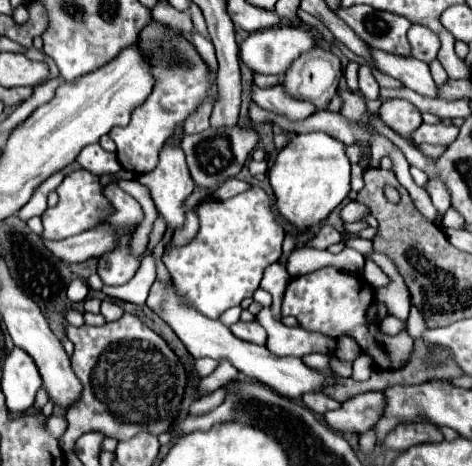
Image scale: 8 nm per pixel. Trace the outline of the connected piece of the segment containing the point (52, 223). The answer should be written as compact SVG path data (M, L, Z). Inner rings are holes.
M78 169L72 171L70 175L64 177L64 181L60 183L60 187L56 189L60 201L56 207L46 209L46 213L42 215L42 223L44 223L44 239L66 239L70 235L82 233L86 229L92 229L100 223L100 219L104 219L108 213L112 213L112 207L108 205L108 201L102 195L102 185L98 181L96 175L88 173L86 169Z

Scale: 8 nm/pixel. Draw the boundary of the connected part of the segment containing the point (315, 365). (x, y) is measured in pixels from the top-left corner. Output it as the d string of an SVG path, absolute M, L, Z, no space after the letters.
M320 353L304 357L304 365L310 367L310 369L316 369L316 371L328 369L328 361L330 361L330 355L320 355Z

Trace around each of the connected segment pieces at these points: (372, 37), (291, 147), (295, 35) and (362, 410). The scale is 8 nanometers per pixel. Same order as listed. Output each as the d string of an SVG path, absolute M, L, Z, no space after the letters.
M356 5L348 9L340 7L336 15L346 25L350 25L354 33L370 47L400 57L410 57L410 43L406 39L406 31L412 23L406 17L388 11L376 11L368 5Z
M324 133L292 137L268 171L280 215L296 227L310 227L326 219L328 213L336 209L350 193L350 167L346 145L342 141Z
M286 25L286 27L270 27L264 31L250 33L250 37L240 45L240 59L242 63L254 73L268 73L268 75L282 75L288 67L300 57L304 51L312 49L318 41L318 31L308 25Z
M372 391L356 395L344 401L338 409L324 413L324 421L330 429L346 433L364 433L382 417L384 413L384 393Z

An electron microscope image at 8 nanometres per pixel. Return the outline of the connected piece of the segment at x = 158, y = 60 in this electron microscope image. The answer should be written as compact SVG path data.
M148 23L138 37L138 47L144 53L144 61L150 67L154 77L154 89L148 99L132 111L132 119L126 127L114 127L110 131L112 141L118 145L118 161L126 171L132 173L150 173L158 163L158 153L164 147L164 141L174 135L174 129L192 115L206 97L218 101L216 77L210 75L204 59L198 55L196 47L190 41L184 41L182 35L172 33L160 23Z

